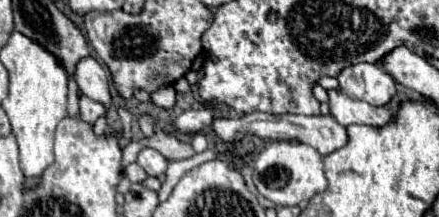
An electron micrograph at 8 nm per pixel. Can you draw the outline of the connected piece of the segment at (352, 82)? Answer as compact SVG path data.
M358 63L346 67L340 75L340 91L352 99L360 99L372 103L374 107L382 107L390 103L390 99L398 93L396 81L378 65Z

